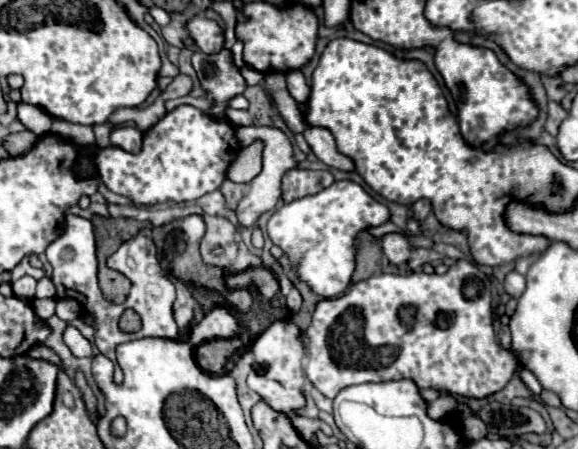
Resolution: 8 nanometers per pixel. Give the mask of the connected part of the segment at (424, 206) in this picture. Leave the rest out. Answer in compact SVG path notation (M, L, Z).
M419 199L417 203L415 203L415 211L413 211L413 217L417 219L417 221L423 221L429 213L431 213L431 201L427 201L427 199Z

